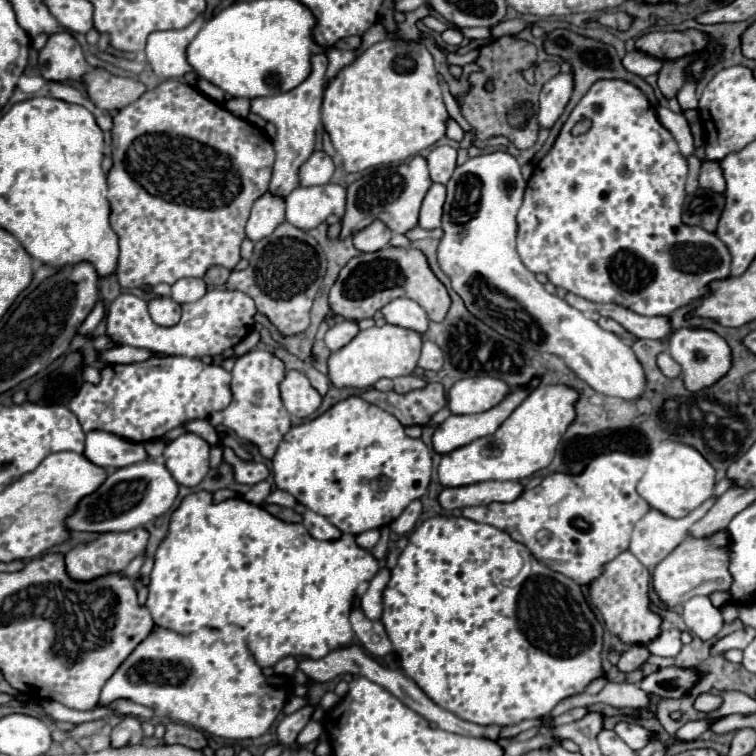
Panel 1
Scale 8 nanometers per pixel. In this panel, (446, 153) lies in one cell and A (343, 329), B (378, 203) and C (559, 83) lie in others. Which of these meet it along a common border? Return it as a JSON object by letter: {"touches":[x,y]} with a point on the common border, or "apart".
{"A":"apart","B":{"touches":[428,169]},"C":"apart"}

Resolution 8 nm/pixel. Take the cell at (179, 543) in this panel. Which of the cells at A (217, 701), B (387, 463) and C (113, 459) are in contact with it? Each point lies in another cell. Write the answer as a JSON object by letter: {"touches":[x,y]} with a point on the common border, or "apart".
{"A":{"touches":[218,628]},"B":{"touches":[349,533]},"C":"apart"}

